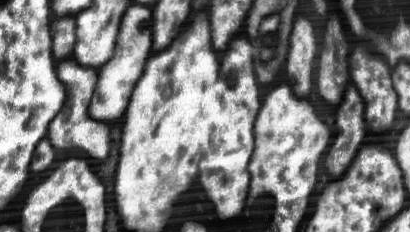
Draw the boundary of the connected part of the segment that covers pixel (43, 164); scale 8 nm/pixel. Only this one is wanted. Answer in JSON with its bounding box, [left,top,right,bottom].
[30,138,54,174]

